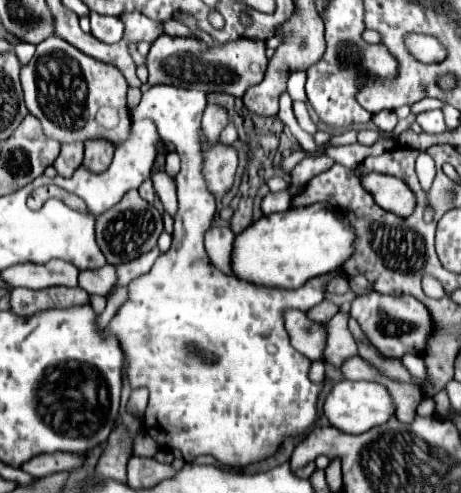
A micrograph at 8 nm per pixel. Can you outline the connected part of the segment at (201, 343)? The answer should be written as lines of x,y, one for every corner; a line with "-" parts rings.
153,86
143,94
139,106
131,110
133,122
151,120
157,126
159,136
171,140
181,156
181,172
175,176
179,210
175,216
171,250
161,254
145,276
139,276
129,284
129,298
107,324
107,332
119,338
125,352
123,374
129,376
131,388
149,388
145,426
161,448
177,448
187,462
199,454
211,454
219,458
219,462
249,466
273,456
285,440
303,438
315,428
317,400
325,382
315,384
309,380
311,360
291,346
283,326
283,312
288,309
307,312
321,303
329,280
339,272
312,278
295,290
283,290
257,286
235,276
227,278
211,266
203,248
203,236
213,224
217,206
215,198
207,194
203,176
199,174
201,158
197,136
205,104
207,92
203,90

